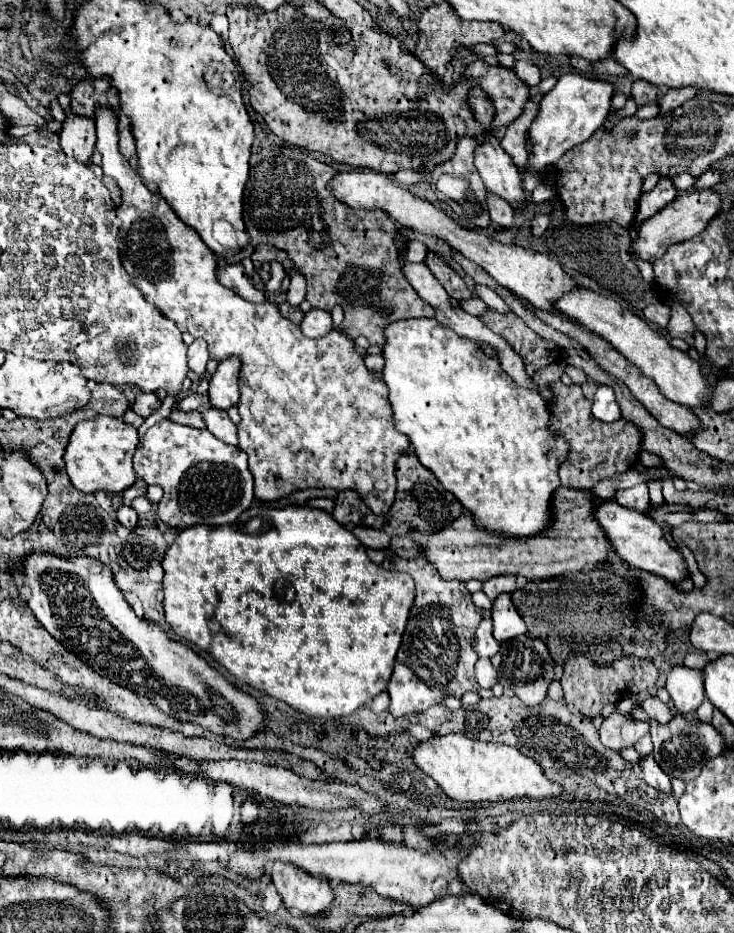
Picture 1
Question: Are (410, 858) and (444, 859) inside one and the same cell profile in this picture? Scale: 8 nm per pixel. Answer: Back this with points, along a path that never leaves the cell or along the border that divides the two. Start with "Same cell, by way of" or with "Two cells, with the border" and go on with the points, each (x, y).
Same cell, by way of (425, 862)

